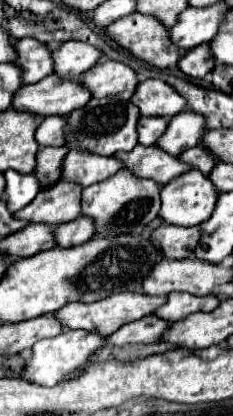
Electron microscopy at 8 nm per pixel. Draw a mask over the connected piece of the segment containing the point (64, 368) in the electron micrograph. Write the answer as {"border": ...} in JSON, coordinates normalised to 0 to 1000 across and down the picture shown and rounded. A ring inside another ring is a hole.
{"border":[[[288,793],[253,808],[167,817],[133,837],[142,856],[107,870],[107,880],[90,889],[90,909],[116,918],[142,918],[142,923],[167,923],[167,928],[236,928],[245,918],[322,909],[339,899],[339,889],[382,870],[382,856],[408,841],[425,841],[433,832],[451,832],[451,808],[382,803],[365,793]]]}

